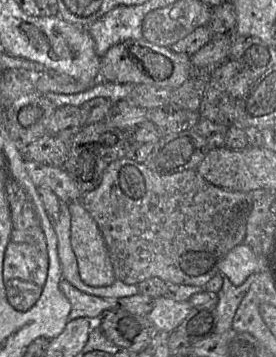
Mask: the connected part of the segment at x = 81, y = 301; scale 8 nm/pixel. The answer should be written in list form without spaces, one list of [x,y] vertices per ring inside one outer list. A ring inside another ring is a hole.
[[[64,279],[60,281],[59,287],[71,304],[69,321],[82,317],[97,320],[104,312],[118,308],[118,300],[89,295]]]

